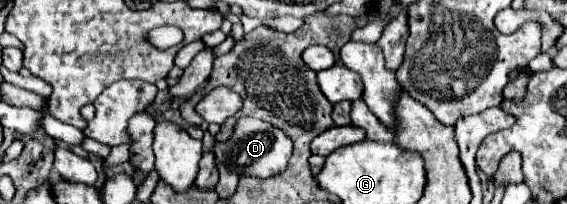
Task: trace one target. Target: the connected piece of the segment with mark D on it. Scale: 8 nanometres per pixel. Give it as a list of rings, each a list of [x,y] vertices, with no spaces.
[[[237,118],[233,134],[227,142],[215,142],[213,154],[219,164],[227,170],[235,170],[237,174],[253,176],[253,178],[271,178],[287,168],[287,162],[293,152],[293,140],[277,126],[257,118]]]

